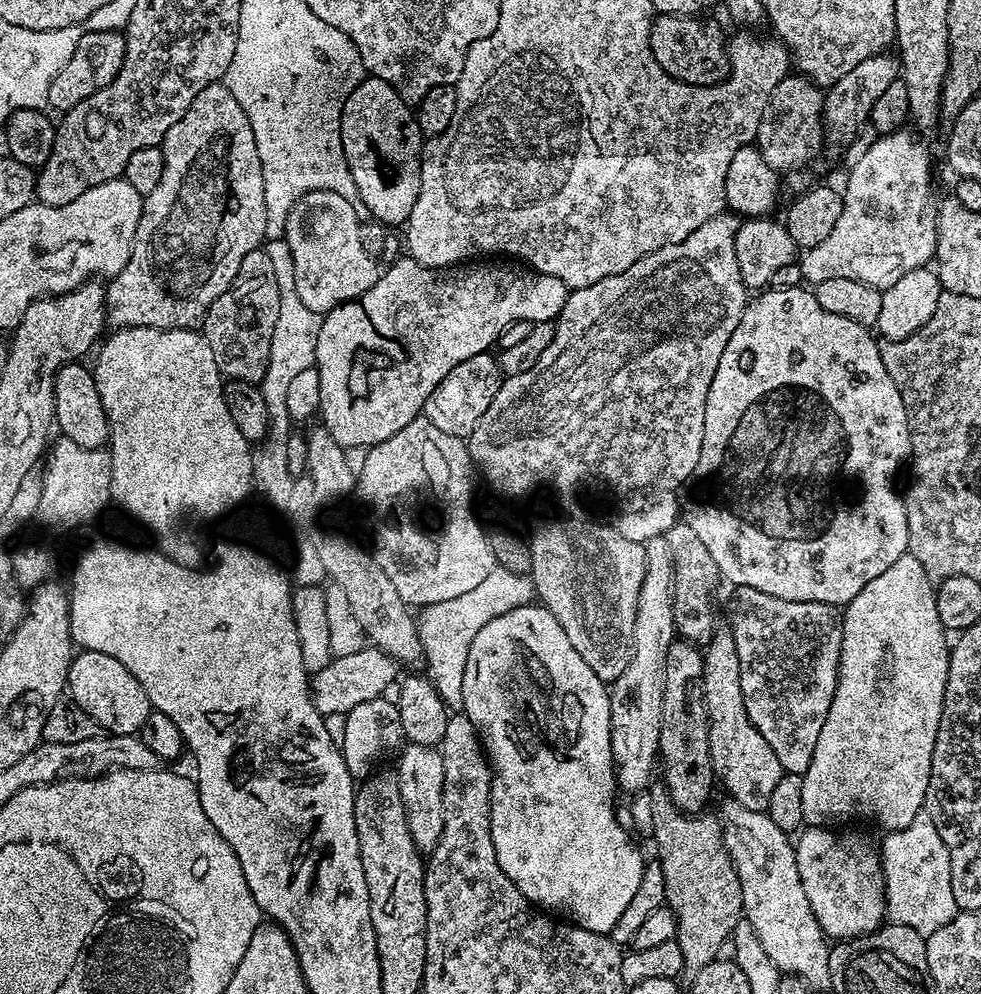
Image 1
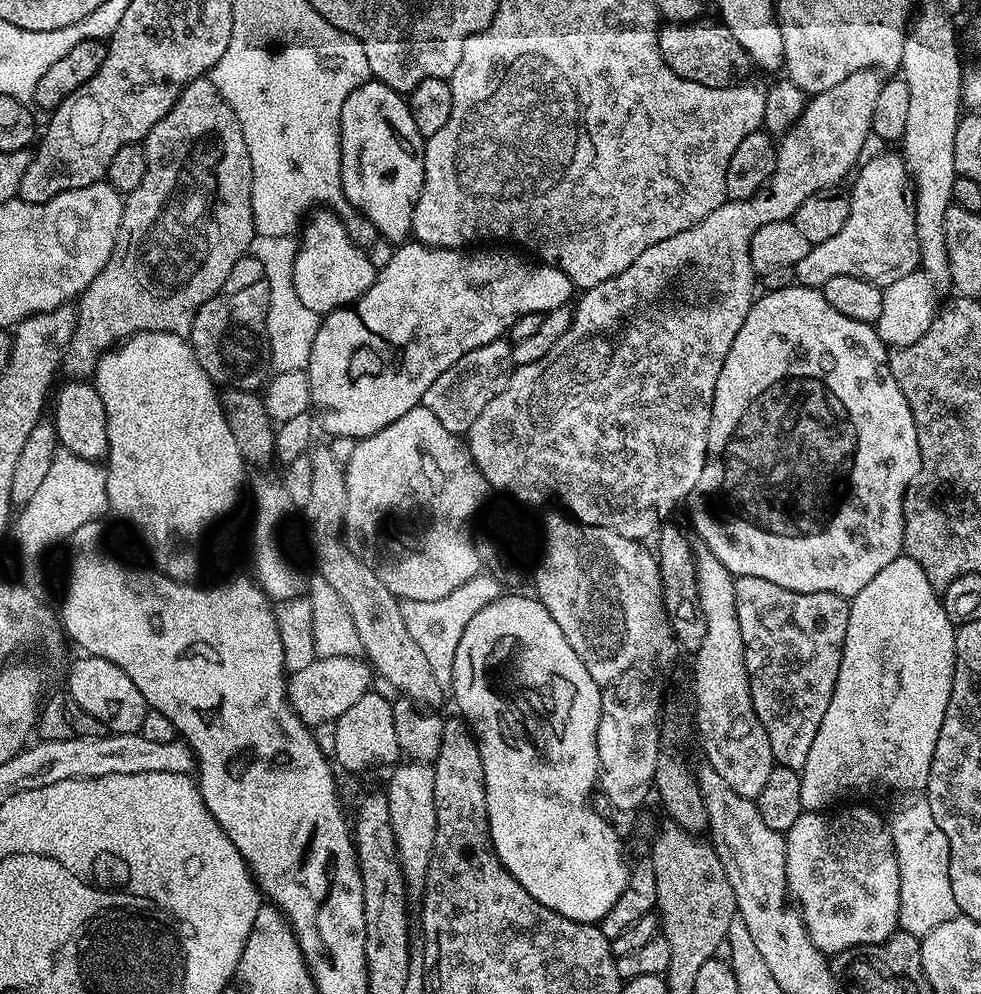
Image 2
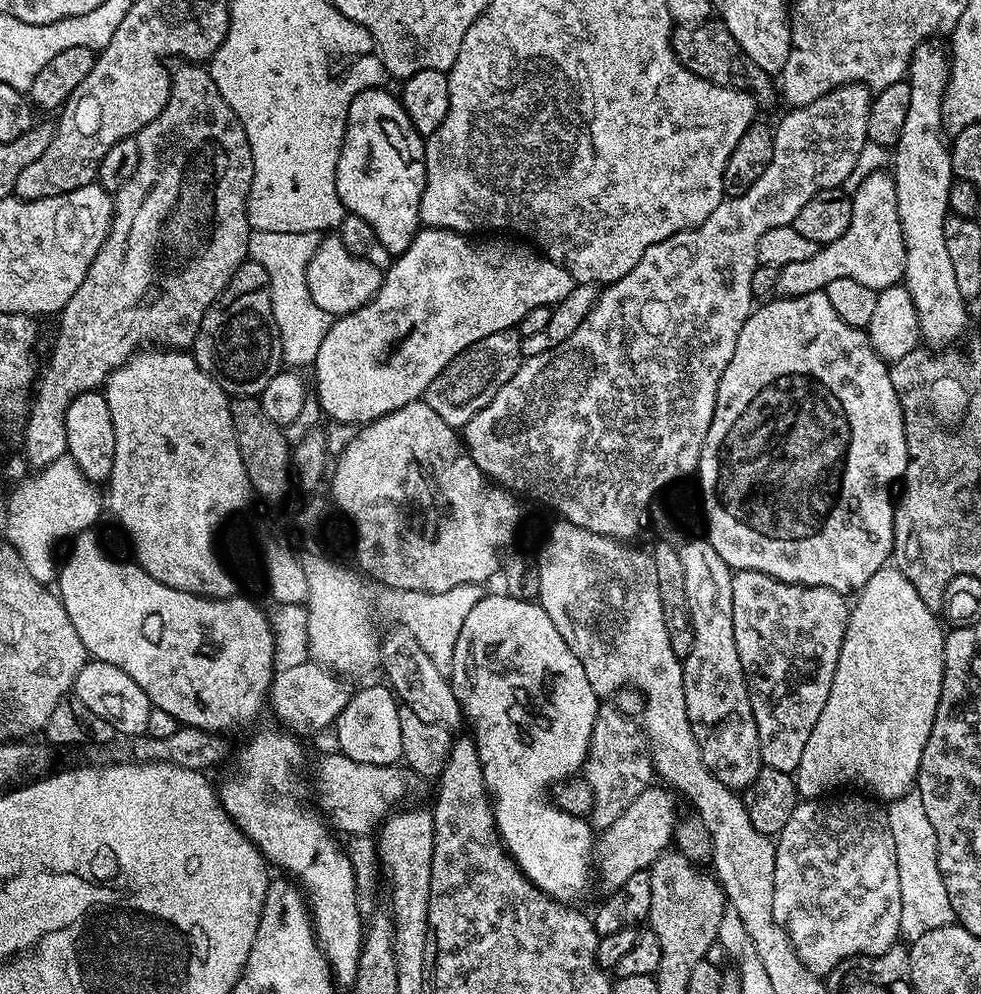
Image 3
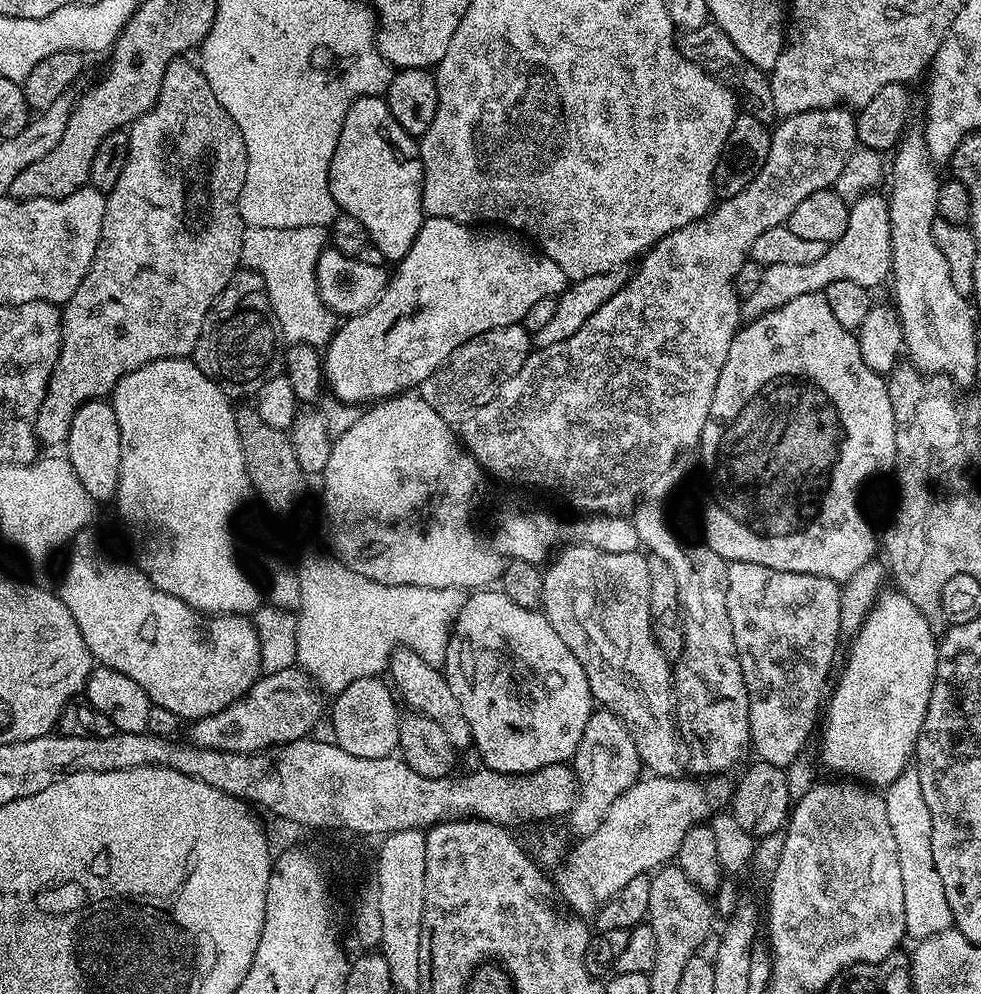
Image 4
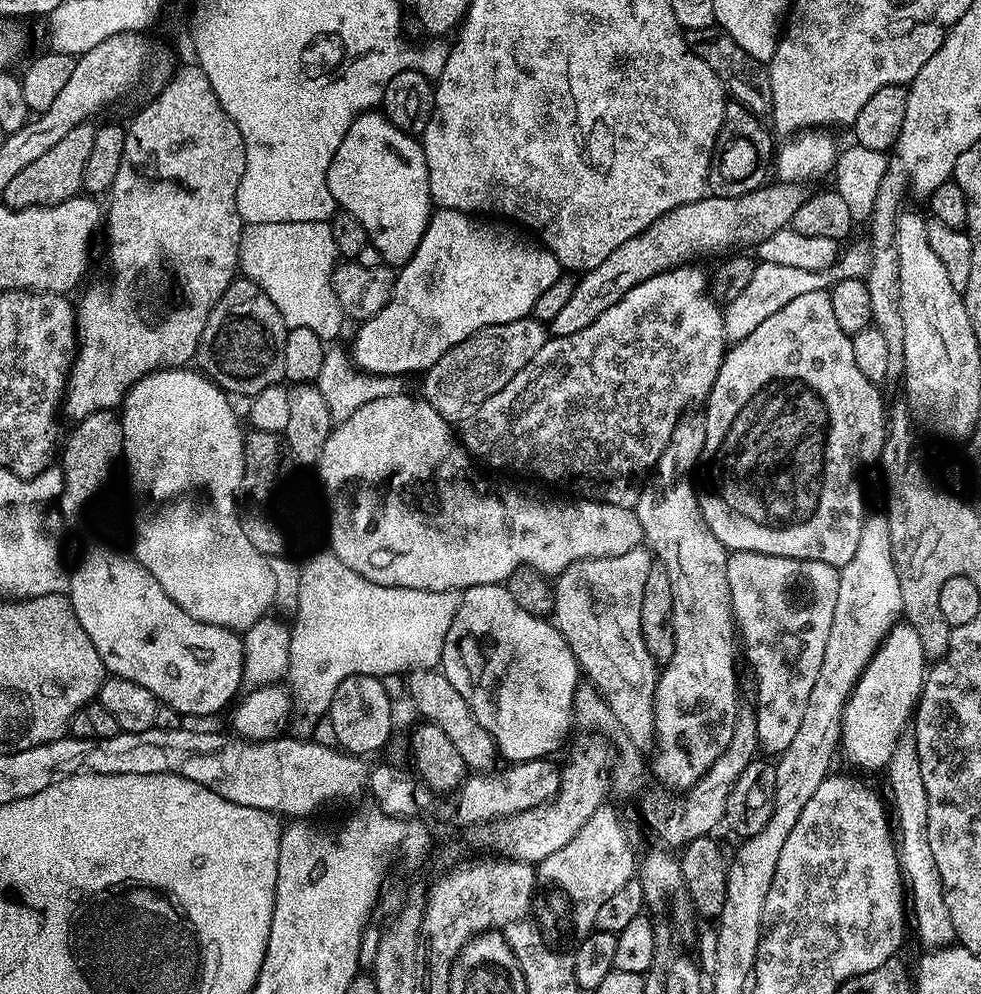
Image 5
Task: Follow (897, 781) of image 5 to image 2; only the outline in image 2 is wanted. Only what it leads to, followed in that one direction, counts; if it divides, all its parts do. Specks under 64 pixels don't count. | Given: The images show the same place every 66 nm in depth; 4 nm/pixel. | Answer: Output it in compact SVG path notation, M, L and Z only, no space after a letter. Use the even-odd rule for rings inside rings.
M927 799L916 800L896 821L891 821L892 847L900 871L899 927L911 936L923 938L930 930L950 922L958 909L950 887L950 846L946 834L934 822Z

